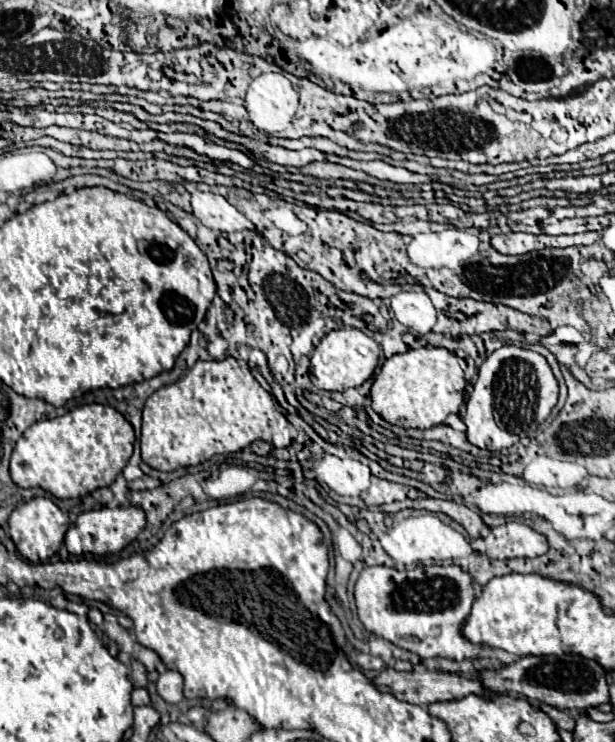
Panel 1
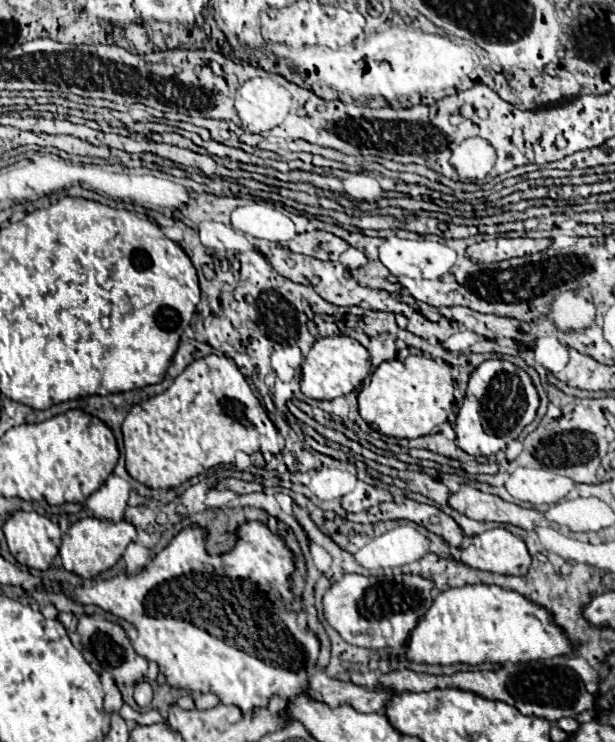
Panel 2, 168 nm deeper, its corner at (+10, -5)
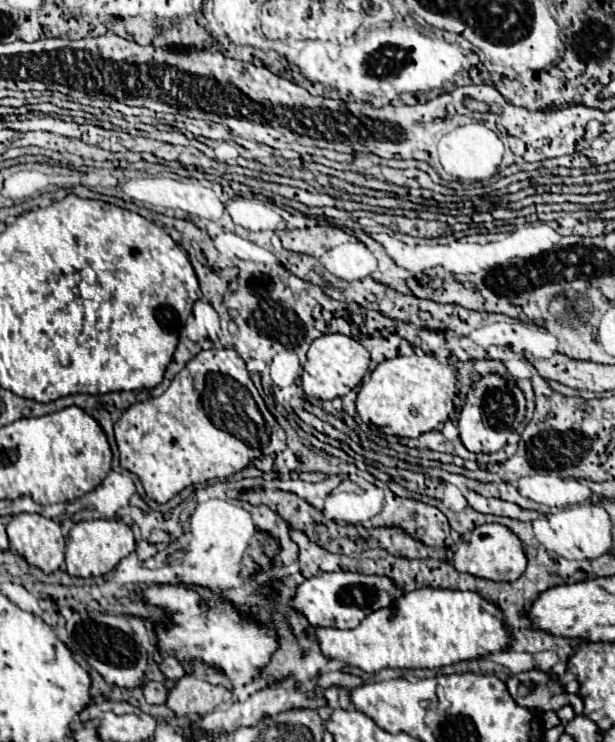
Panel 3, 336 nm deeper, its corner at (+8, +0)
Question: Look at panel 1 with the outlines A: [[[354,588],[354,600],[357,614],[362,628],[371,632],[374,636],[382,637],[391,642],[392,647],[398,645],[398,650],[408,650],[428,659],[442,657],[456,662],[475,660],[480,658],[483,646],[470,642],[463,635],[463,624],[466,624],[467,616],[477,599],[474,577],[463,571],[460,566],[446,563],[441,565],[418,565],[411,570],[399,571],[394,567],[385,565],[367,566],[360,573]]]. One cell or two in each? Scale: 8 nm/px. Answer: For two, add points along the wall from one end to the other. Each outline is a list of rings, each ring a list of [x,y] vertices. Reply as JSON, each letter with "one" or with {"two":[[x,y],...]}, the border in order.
{"A":"one"}

